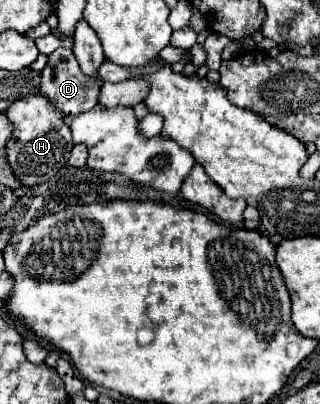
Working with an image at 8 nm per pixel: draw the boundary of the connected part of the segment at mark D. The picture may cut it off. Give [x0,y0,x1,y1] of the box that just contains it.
[39,48,99,116]

